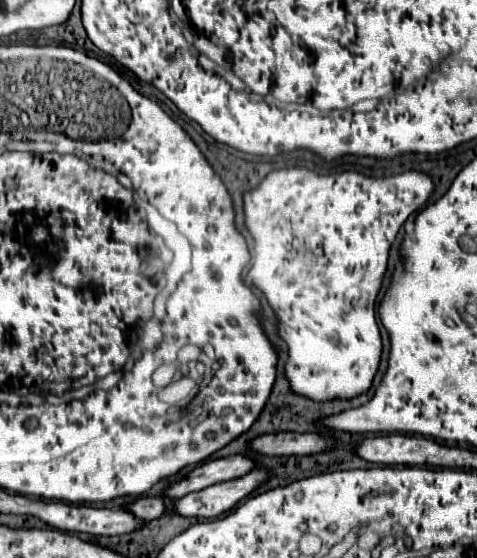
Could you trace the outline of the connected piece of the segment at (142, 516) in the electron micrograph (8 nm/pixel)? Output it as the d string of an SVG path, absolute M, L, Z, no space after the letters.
M138 498L130 504L124 506L124 510L130 510L134 514L134 518L146 522L146 520L154 520L160 518L166 510L164 500L162 498Z

